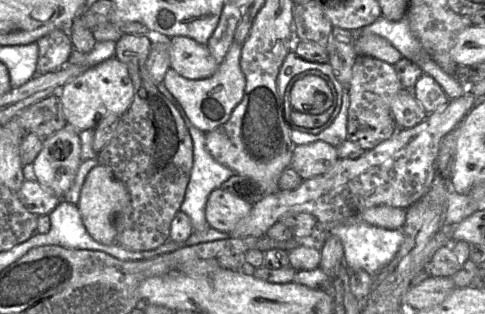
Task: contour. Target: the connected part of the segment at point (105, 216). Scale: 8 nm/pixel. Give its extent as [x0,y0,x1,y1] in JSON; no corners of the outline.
[77,163,130,245]

